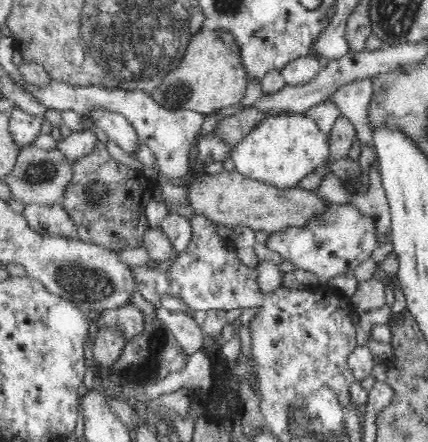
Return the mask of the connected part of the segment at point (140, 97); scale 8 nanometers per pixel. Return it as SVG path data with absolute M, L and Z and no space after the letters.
M52 80L44 88L36 87L28 82L23 86L32 98L36 98L45 104L48 109L63 111L72 110L76 114L92 110L93 107L102 107L106 112L120 113L128 119L130 125L136 129L138 138L150 148L156 157L159 172L176 185L186 186L192 176L192 170L188 166L190 144L194 141L202 128L206 116L191 110L168 110L161 108L152 100L149 93L141 91L125 91L122 89L104 89L96 85L71 85Z

